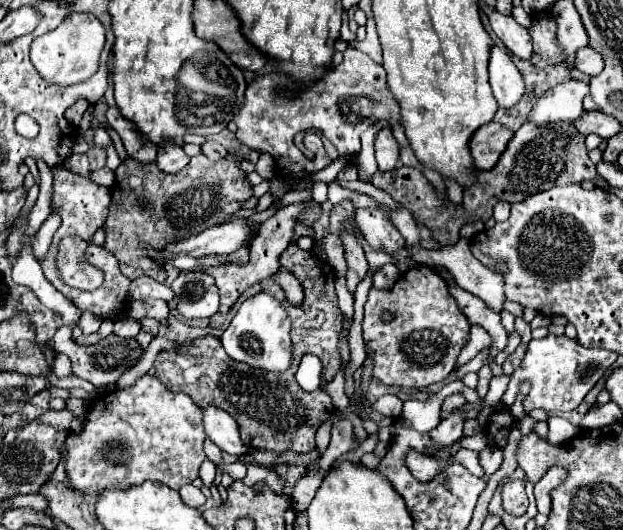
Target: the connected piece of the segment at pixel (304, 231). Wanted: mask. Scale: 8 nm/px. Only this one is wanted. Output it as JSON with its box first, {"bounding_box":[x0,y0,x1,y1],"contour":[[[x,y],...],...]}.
{"bounding_box":[294,221,316,243],"contour":[[[298,221],[298,225],[294,225],[294,243],[296,243],[300,237],[310,237],[310,239],[314,239],[314,237],[316,237],[314,227],[306,225],[304,221]]]}

